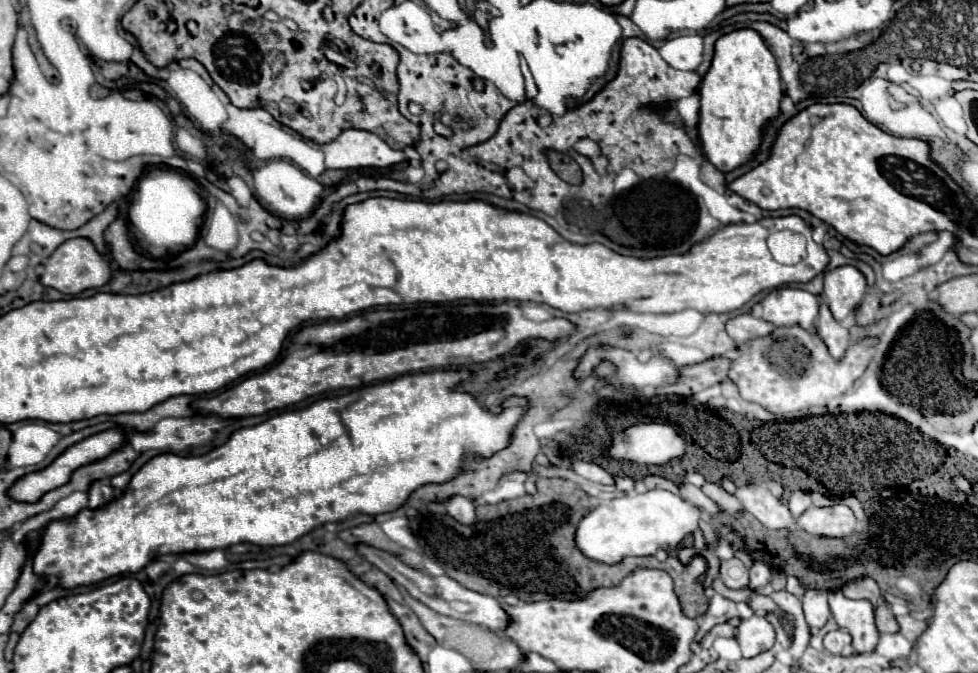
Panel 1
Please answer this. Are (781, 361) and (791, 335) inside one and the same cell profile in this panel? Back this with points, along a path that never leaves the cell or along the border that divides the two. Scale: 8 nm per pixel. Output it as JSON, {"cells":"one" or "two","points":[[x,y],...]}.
{"cells":"one","points":[[786,348]]}

